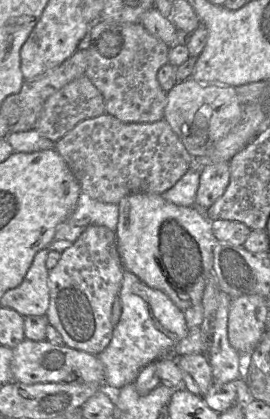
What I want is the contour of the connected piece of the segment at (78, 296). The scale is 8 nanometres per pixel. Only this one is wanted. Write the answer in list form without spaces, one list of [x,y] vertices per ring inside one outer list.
[[[88,226],[61,252],[60,260],[48,274],[49,307],[45,317],[61,334],[65,345],[94,355],[109,345],[115,327],[111,323],[112,306],[119,295],[124,271],[116,232],[105,226]]]

